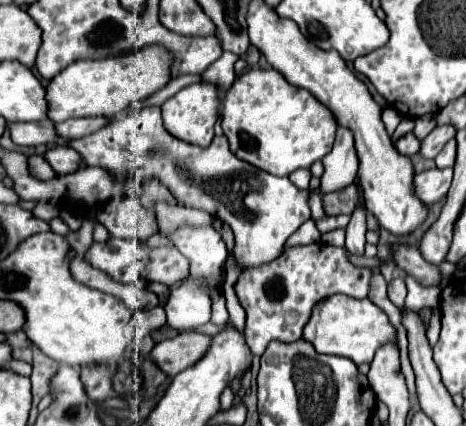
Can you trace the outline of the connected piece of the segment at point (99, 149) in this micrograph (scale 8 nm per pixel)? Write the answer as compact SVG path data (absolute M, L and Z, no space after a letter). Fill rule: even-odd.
M156 105L130 109L126 115L112 119L96 133L70 141L70 147L82 155L86 165L108 169L112 177L122 181L138 177L142 161L142 183L158 179L186 207L208 211L214 217L218 215L218 219L226 221L234 231L234 253L240 269L262 265L278 257L284 251L286 239L310 219L308 191L294 187L288 177L274 177L246 161L240 161L230 151L224 135L214 137L206 149L168 135L160 107ZM182 171L188 173L188 177L184 177Z

